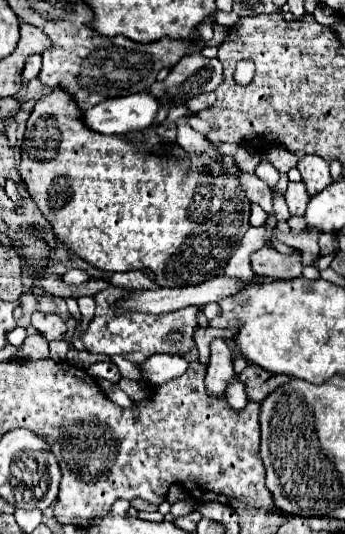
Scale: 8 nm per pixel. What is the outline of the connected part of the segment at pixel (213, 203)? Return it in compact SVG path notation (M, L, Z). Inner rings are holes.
M51 89L47 95L43 95L35 107L33 107L33 113L27 121L27 129L25 129L25 139L23 139L23 145L21 145L21 165L19 165L19 173L25 181L25 187L31 195L31 199L39 205L39 209L43 211L43 215L47 217L47 221L53 225L53 231L57 233L57 237L69 247L75 251L77 257L89 261L91 265L95 265L97 269L103 269L103 271L131 271L131 269L145 269L149 267L153 273L155 273L155 281L161 285L161 287L183 287L183 285L197 285L197 283L203 283L203 281L209 281L217 275L223 275L223 269L229 261L229 257L239 249L239 241L243 237L243 233L247 231L249 227L249 215L251 215L251 201L245 197L245 191L241 189L239 185L239 165L235 163L235 159L231 155L223 155L223 159L217 159L217 157L209 157L205 153L201 155L195 155L195 153L189 153L185 149L179 149L179 147L173 147L171 151L167 153L147 153L147 151L139 151L137 145L127 139L125 135L101 135L101 133L95 133L93 129L89 129L85 123L83 123L83 111L79 109L77 101L73 99L73 95L69 95L65 89ZM191 159L201 159L203 163L201 165L195 165L193 169L193 163Z

